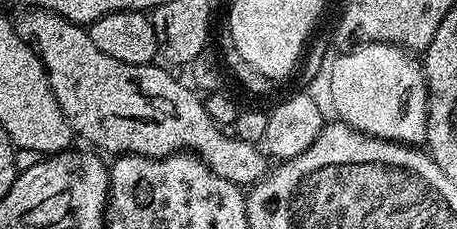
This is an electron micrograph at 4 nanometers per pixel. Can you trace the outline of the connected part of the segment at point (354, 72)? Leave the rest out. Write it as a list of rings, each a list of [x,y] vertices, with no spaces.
[[[366,41],[364,44],[357,44],[354,50],[349,50],[346,54],[341,54],[337,59],[332,62],[328,67],[327,76],[329,74],[329,98],[333,101],[333,110],[340,121],[345,122],[351,128],[355,128],[359,132],[364,134],[370,134],[372,138],[385,138],[389,142],[403,142],[407,146],[417,146],[418,144],[425,142],[425,133],[427,132],[427,112],[429,111],[429,89],[425,83],[425,71],[423,69],[422,63],[417,62],[410,51],[399,47],[394,46],[392,42],[371,42]]]

